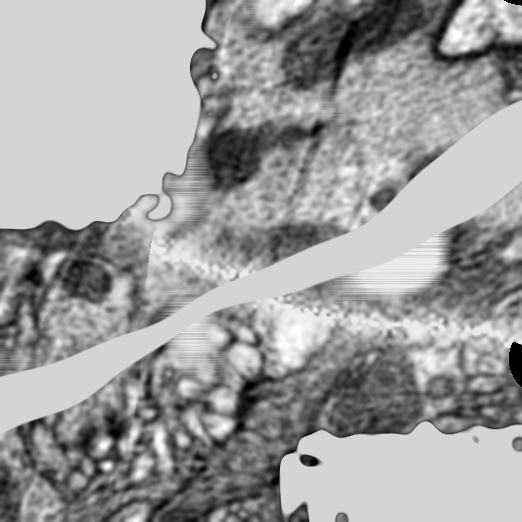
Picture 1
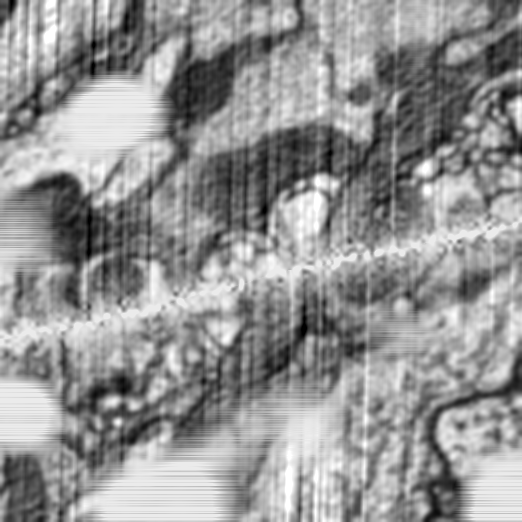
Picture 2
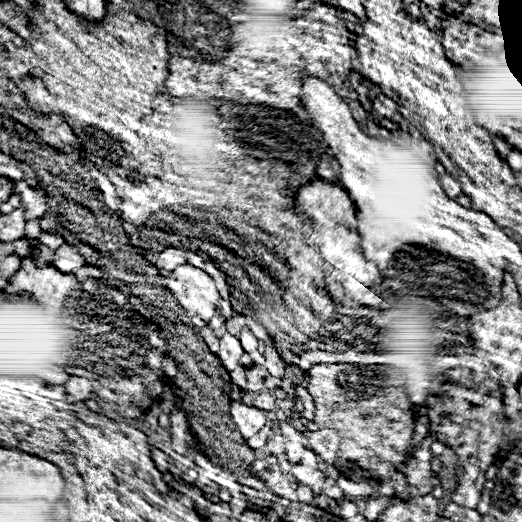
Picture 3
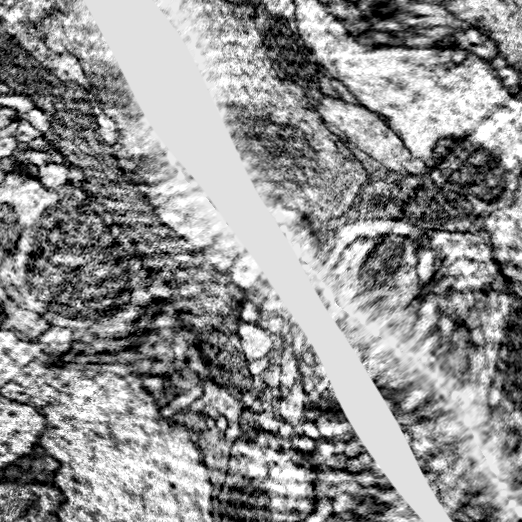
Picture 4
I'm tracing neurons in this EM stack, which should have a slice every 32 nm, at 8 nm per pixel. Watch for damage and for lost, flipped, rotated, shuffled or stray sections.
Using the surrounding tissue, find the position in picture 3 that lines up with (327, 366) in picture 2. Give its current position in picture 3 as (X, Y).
(160, 446)

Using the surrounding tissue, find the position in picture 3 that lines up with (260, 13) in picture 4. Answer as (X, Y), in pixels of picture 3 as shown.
(228, 100)

